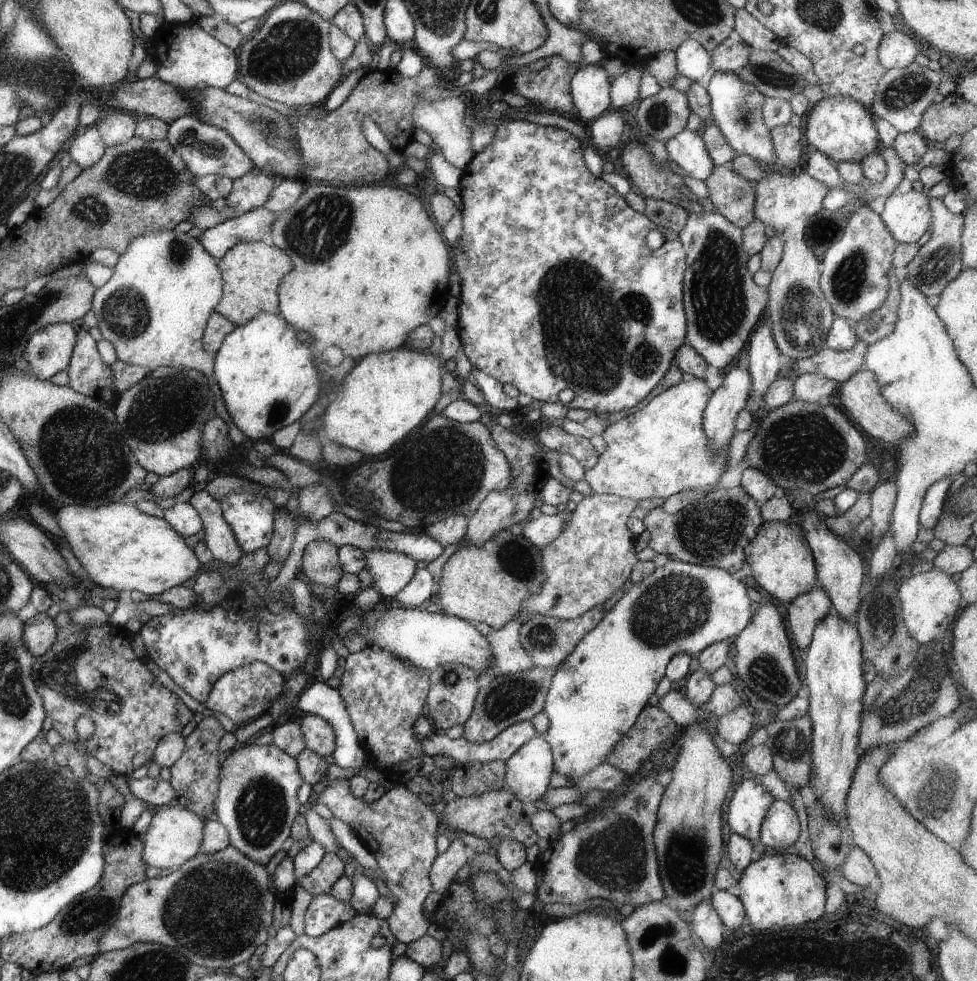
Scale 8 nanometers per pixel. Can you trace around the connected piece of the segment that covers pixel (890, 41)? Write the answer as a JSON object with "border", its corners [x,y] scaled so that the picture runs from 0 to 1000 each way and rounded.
{"border":[[[912,33],[912,35],[904,35],[898,47],[898,59],[900,65],[904,67],[904,71],[918,71],[918,69],[926,69],[932,63],[937,63],[937,57],[941,55],[934,39],[930,39],[928,35],[922,33]]]}

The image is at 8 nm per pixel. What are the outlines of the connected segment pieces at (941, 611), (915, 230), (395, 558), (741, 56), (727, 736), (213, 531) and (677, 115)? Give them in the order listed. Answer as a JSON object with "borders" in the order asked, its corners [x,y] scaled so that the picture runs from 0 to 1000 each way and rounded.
{"borders":[[[[953,579],[949,583],[928,587],[922,597],[918,599],[918,610],[922,612],[924,620],[924,638],[934,654],[949,656],[949,654],[959,654],[965,650],[965,644],[971,640],[975,634],[975,628],[982,620],[984,606],[980,601],[980,595],[973,591],[973,587],[961,579]]],[[[947,196],[914,198],[906,204],[902,226],[918,249],[939,249],[953,232],[953,216]]],[[[374,561],[374,581],[382,589],[382,599],[390,610],[404,610],[421,593],[427,575],[421,567],[398,561]]],[[[748,33],[736,47],[732,47],[726,53],[726,59],[728,59],[726,75],[732,75],[732,73],[750,73],[752,75],[754,71],[765,67],[767,55],[769,55],[769,49],[758,43],[754,33]]],[[[758,718],[752,724],[744,726],[742,730],[732,730],[732,742],[736,752],[750,760],[760,760],[765,750],[769,748],[771,742],[771,730],[767,724]]],[[[210,499],[200,502],[191,514],[198,516],[202,522],[206,534],[208,534],[208,555],[218,567],[218,571],[228,575],[243,575],[243,571],[249,567],[234,536],[230,534],[226,526],[226,518],[220,508],[216,508]]],[[[677,90],[670,98],[654,102],[650,112],[652,130],[672,145],[683,145],[697,133],[705,122],[705,104],[701,96],[689,90]]]]}

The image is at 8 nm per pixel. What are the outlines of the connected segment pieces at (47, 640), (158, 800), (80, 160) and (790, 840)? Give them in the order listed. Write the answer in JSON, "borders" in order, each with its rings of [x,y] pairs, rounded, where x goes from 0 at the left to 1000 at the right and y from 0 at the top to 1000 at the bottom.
{"borders":[[[[44,624],[24,634],[24,656],[28,656],[28,665],[32,665],[36,671],[48,667],[48,663],[56,659],[58,646],[60,642],[56,640],[54,632]]],[[[128,793],[128,799],[134,807],[134,811],[138,815],[144,815],[144,818],[150,818],[155,822],[165,822],[165,824],[171,824],[175,820],[175,815],[179,813],[179,807],[177,803],[173,801],[173,797],[165,795],[165,793],[144,793],[144,795],[138,795],[138,793]]],[[[91,128],[81,133],[81,137],[73,141],[73,145],[69,147],[69,157],[73,159],[73,165],[77,165],[83,173],[87,173],[105,159],[107,151],[110,149],[103,145],[103,139],[97,133],[97,128]]],[[[791,815],[781,840],[777,858],[781,860],[783,869],[801,869],[806,862],[812,862],[818,854],[818,836],[812,824],[806,818]]]]}

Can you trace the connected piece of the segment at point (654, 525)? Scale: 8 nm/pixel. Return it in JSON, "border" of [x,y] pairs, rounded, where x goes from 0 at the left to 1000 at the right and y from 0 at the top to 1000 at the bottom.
{"border":[[[758,495],[722,504],[693,524],[681,524],[677,518],[668,518],[660,524],[658,536],[664,544],[664,561],[679,565],[689,573],[738,579],[748,587],[763,577],[760,559],[773,548],[777,536],[781,534],[777,514],[771,512]]]}

